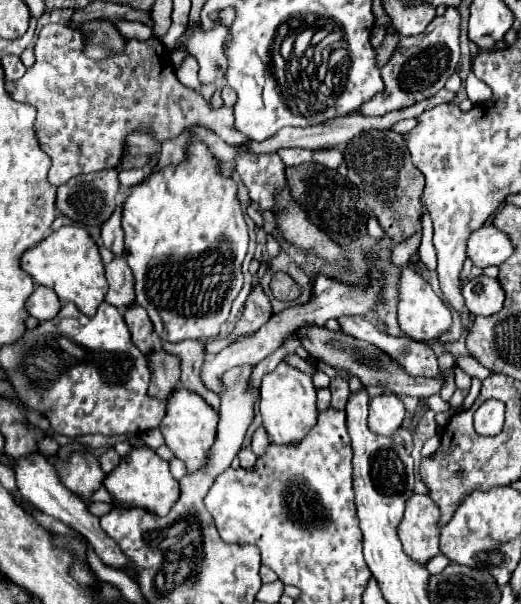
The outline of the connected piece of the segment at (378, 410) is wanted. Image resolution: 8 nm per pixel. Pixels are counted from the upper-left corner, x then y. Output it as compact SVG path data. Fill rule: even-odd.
M383 394L369 402L369 428L375 434L393 436L405 418L405 406L395 394Z

